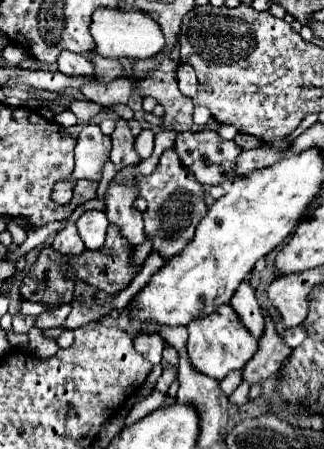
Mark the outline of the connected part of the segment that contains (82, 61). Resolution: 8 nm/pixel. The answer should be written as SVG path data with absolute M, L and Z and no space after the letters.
M64 50L58 56L58 70L66 76L84 76L84 78L94 78L96 76L94 66L86 56L74 54L74 52L68 52L68 50Z

